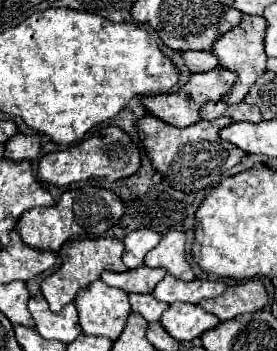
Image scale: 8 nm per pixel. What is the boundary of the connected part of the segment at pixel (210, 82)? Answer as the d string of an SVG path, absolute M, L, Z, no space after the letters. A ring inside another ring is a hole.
M218 66L218 68L212 68L212 70L208 70L208 72L192 74L190 80L188 80L182 88L178 88L178 90L174 90L174 92L142 98L142 106L144 106L152 116L160 118L162 122L166 122L166 124L170 124L170 126L192 126L192 124L196 124L196 122L200 120L200 114L198 114L198 112L200 112L200 106L202 106L204 102L210 102L210 100L212 100L212 102L222 100L222 98L228 94L228 90L232 88L234 80L236 80L236 76L232 76L232 72L228 72L228 70L224 70L224 68Z

